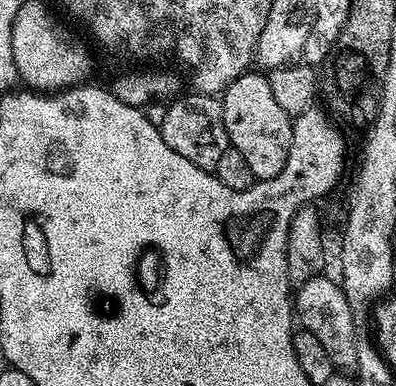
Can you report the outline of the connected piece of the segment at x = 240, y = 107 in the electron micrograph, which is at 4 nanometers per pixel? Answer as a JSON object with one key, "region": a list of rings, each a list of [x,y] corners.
{"region":[[[245,72],[228,84],[221,95],[225,132],[230,149],[241,152],[245,156],[245,164],[249,164],[256,179],[270,180],[285,168],[285,160],[289,160],[289,144],[291,143],[292,118],[277,104],[273,91],[269,89],[267,74],[251,74]]]}

